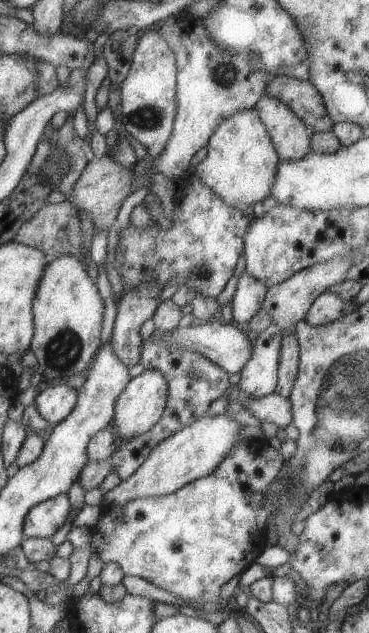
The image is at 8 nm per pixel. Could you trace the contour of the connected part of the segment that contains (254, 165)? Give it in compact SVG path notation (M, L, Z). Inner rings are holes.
M241 110L227 116L213 130L205 148L206 157L187 171L191 180L205 184L231 208L254 206L257 202L268 204L271 201L271 184L279 157L265 127L257 118L257 110Z

